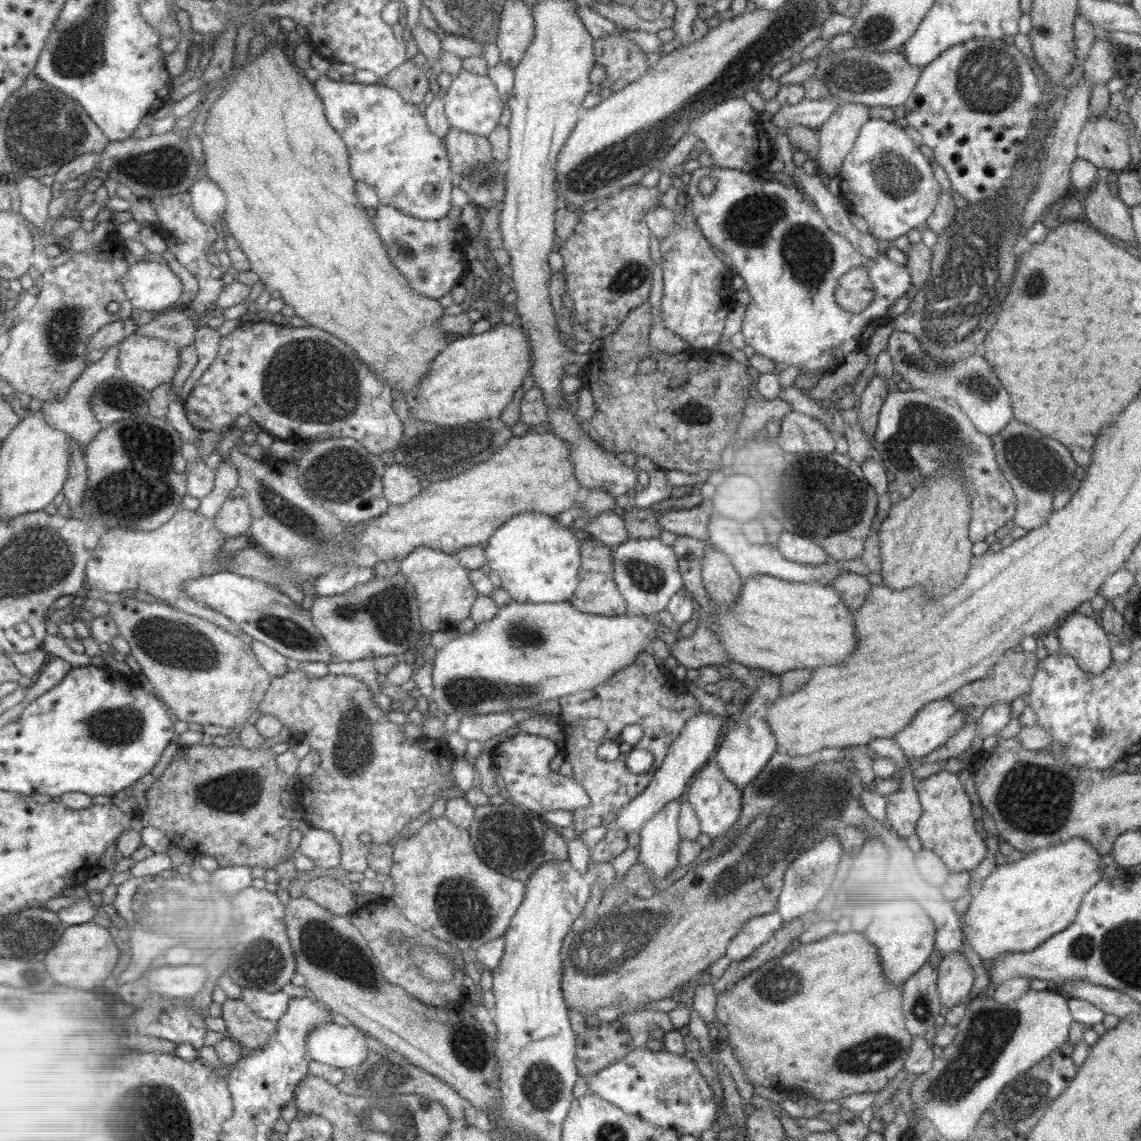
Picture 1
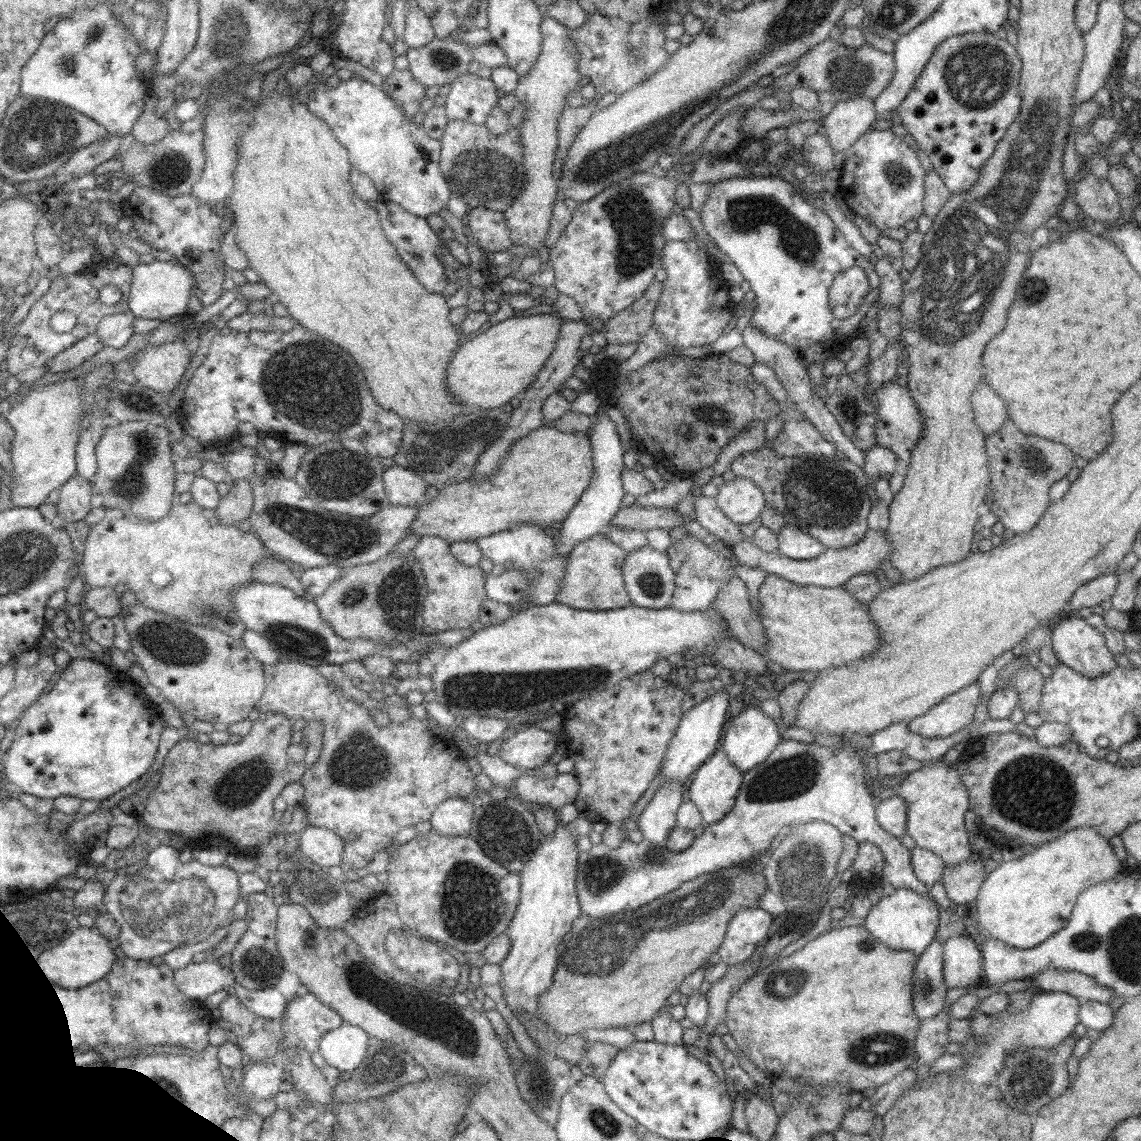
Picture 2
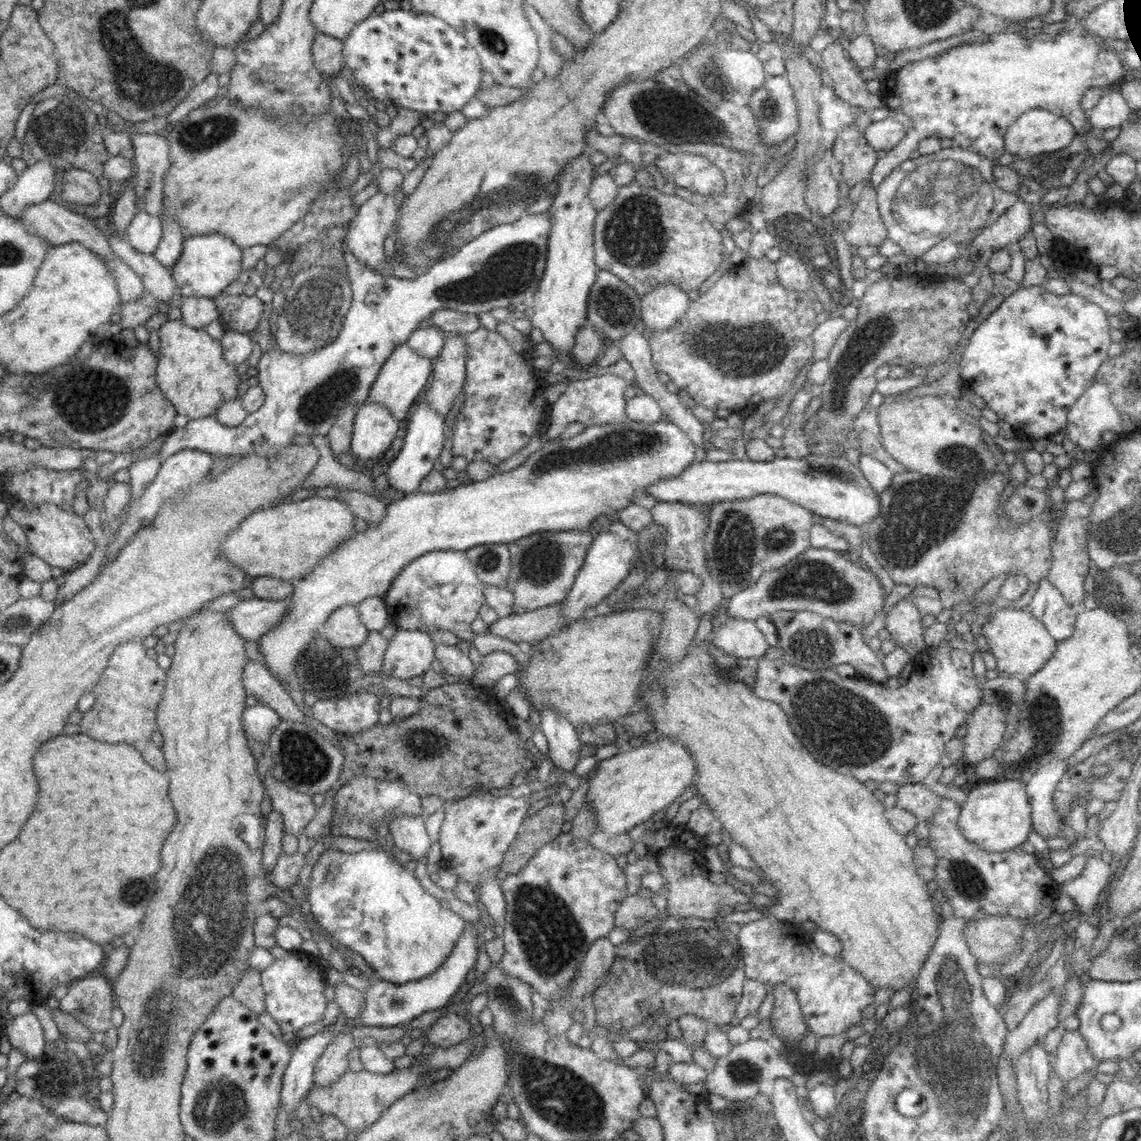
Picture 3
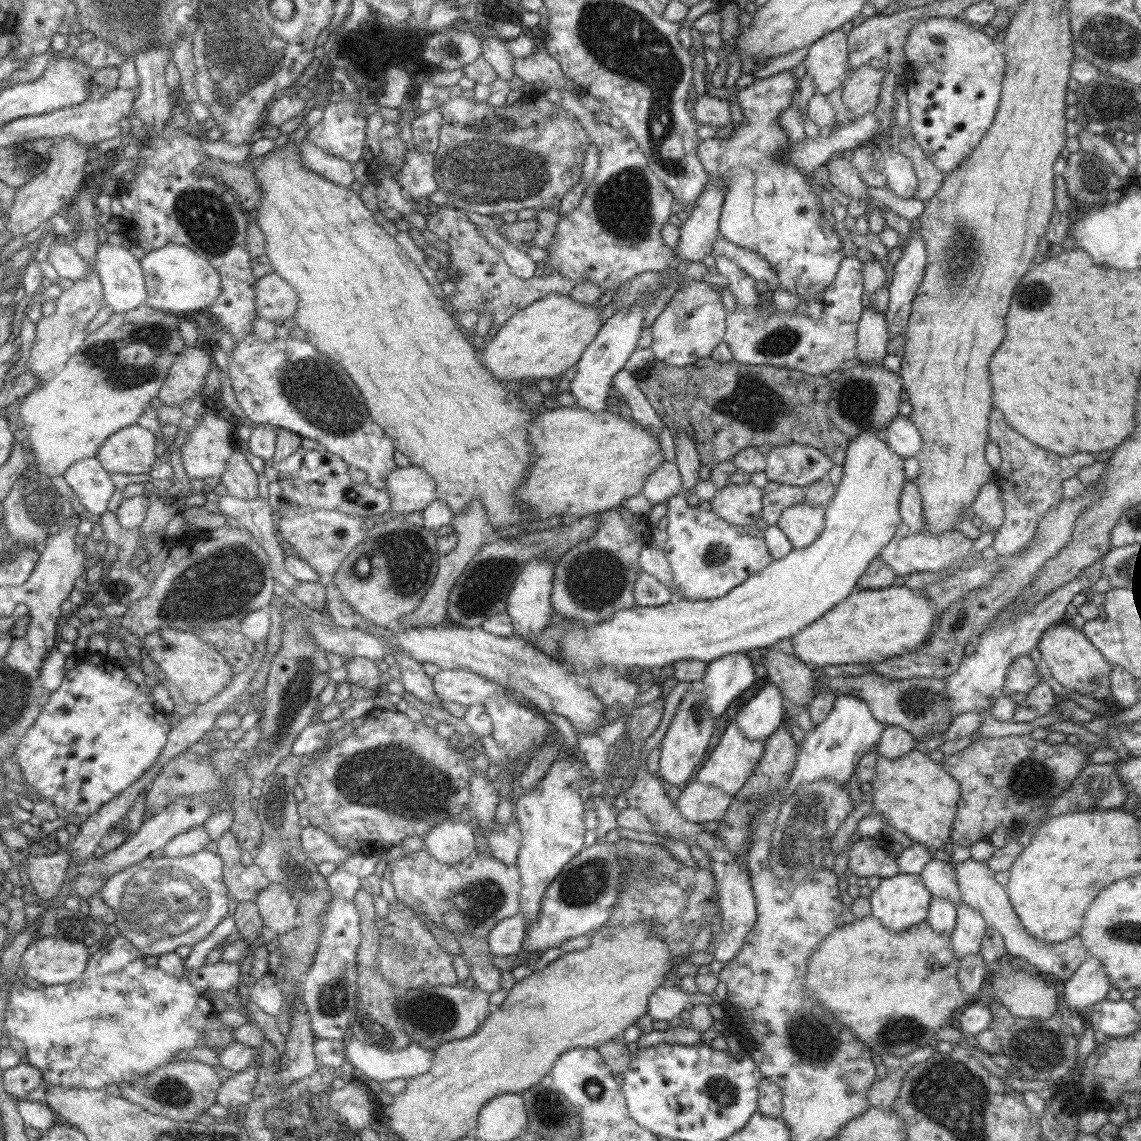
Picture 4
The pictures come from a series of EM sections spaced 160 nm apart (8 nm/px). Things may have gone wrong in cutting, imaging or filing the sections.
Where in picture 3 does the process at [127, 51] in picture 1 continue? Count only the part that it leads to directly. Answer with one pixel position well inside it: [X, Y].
[1140, 1003]

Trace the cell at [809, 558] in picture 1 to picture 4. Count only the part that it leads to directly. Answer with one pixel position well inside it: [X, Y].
[802, 523]

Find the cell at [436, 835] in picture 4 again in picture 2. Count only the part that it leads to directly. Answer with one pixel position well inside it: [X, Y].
[452, 818]

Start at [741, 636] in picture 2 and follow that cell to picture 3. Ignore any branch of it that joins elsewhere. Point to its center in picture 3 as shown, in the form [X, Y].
[371, 509]

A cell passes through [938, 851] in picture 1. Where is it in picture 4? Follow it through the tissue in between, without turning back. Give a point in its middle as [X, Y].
[917, 796]

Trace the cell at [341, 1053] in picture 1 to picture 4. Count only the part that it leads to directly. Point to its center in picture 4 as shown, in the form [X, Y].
[377, 1065]

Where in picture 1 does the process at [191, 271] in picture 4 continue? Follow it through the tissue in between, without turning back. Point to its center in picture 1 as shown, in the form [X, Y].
[151, 287]

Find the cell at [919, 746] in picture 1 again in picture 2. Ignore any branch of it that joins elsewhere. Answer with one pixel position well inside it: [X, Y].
[949, 716]

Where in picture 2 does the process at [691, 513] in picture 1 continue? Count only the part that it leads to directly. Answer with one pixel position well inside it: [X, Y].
[644, 518]

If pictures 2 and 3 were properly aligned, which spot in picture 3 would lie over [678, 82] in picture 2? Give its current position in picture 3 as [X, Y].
[510, 1067]

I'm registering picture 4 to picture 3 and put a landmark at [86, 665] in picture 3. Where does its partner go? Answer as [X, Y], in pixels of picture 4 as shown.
[1062, 522]

